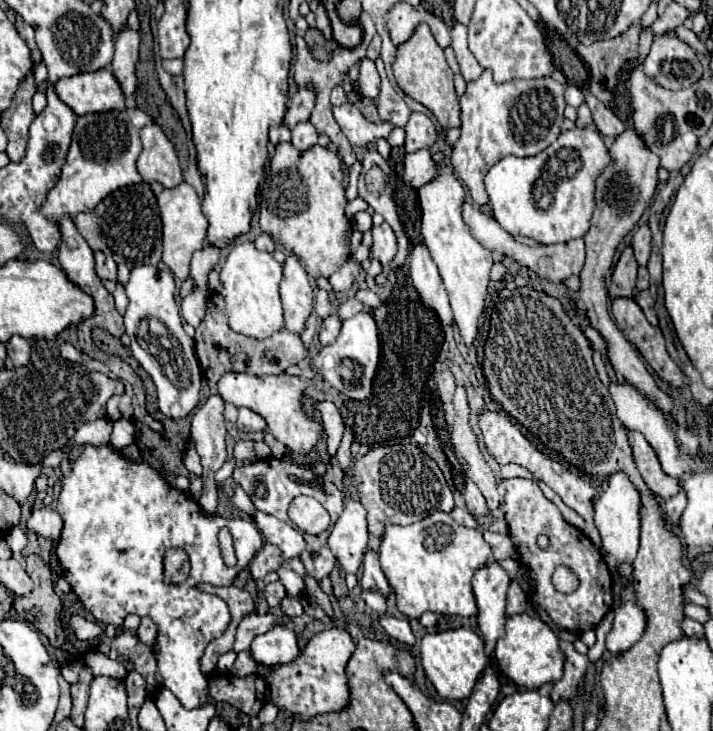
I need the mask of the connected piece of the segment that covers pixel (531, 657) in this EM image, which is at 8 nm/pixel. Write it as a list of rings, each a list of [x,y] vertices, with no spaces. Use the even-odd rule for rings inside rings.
[[[526,612],[518,616],[510,616],[506,620],[506,634],[496,642],[494,650],[496,662],[500,670],[512,678],[518,686],[536,690],[546,682],[556,682],[562,678],[562,666],[564,666],[564,656],[558,648],[558,638],[556,634],[540,620],[530,618]]]

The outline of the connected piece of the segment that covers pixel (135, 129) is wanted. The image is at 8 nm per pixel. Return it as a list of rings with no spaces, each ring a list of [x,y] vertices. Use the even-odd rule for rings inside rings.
[[[138,108],[80,116],[72,134],[70,150],[66,154],[66,164],[62,166],[62,174],[48,192],[40,212],[50,222],[62,224],[64,218],[74,218],[80,212],[94,210],[114,190],[142,182],[140,174],[136,172],[136,160],[142,152],[138,132],[146,126],[146,122],[148,114]]]

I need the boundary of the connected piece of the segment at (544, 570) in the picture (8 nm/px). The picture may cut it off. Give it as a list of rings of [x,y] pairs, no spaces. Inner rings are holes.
[[[522,478],[500,480],[498,492],[504,496],[504,512],[506,512],[506,522],[510,528],[512,542],[520,552],[522,564],[530,568],[532,578],[536,582],[530,600],[536,602],[540,608],[544,608],[562,630],[572,630],[576,634],[582,634],[590,628],[596,628],[614,604],[612,574],[602,554],[580,530],[576,530],[562,518],[560,510],[550,500],[544,498],[544,494],[540,492],[534,480],[522,480]],[[538,534],[546,534],[550,538],[548,550],[540,550],[536,546]],[[558,564],[570,566],[580,578],[580,586],[572,594],[560,594],[552,586],[552,572]]]

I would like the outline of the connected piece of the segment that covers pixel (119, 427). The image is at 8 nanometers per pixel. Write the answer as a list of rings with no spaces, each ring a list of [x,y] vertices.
[[[116,420],[108,448],[122,454],[122,450],[128,448],[132,442],[134,442],[134,422],[132,420]]]

